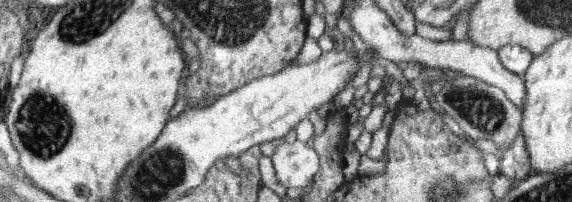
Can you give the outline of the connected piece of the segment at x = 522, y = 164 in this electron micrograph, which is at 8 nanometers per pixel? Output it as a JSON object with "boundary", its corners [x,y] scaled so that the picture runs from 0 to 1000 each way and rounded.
{"boundary":[[[913,649],[907,678],[897,698],[897,718],[886,748],[878,752],[872,861],[899,886],[900,911],[932,866],[928,767],[921,748],[921,698],[918,698],[918,663]]]}

